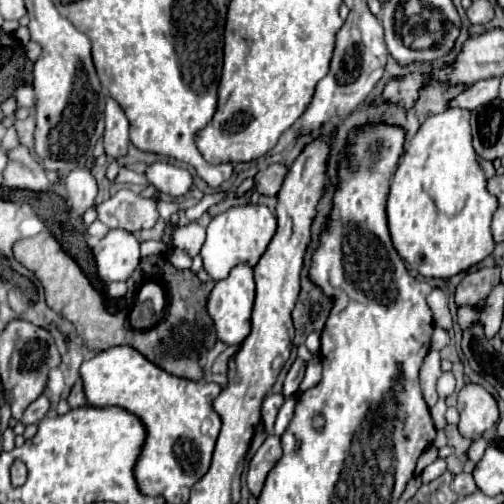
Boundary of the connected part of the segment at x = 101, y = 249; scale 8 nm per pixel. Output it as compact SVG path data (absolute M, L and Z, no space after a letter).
M110 230L94 248L96 272L102 282L128 280L140 262L140 244L126 230Z

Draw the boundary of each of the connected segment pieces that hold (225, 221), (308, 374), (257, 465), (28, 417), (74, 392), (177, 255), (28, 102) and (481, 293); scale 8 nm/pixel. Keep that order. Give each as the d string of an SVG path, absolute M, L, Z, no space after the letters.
M244 204L228 208L226 212L214 216L206 230L206 242L200 248L204 270L212 280L222 280L238 264L254 266L266 252L272 236L276 232L276 216L262 204Z
M312 358L306 362L306 372L304 372L304 378L300 382L300 390L308 390L312 386L316 386L322 378L322 364L320 364L320 358Z
M270 434L264 444L258 448L258 452L252 456L250 460L250 468L248 468L248 476L246 476L246 484L248 490L252 492L252 496L258 496L264 480L268 476L268 472L274 468L274 464L282 458L282 446L280 446L280 438Z
M42 394L42 396L38 396L38 398L26 408L26 412L24 412L24 416L20 418L20 422L22 422L22 424L38 424L38 422L46 416L48 408L50 408L50 402L48 402L48 398Z
M78 380L76 384L74 384L74 388L70 390L70 396L68 396L68 404L70 404L70 408L76 408L76 406L82 406L82 404L86 404L86 398L84 398L84 390L82 390L82 382Z
M172 250L170 256L168 256L168 262L176 268L176 270L188 270L192 266L192 258L182 252L182 250Z
M26 84L26 86L20 86L16 90L16 96L18 96L18 106L34 106L34 90L32 90L32 84Z
M500 266L468 272L456 286L456 304L458 306L464 306L464 304L476 306L478 302L484 302L490 290L498 282L500 282Z

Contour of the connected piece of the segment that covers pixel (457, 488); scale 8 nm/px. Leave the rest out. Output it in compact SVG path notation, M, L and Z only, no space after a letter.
M466 472L456 474L454 480L452 480L452 484L450 484L450 488L452 488L458 496L468 496L468 494L472 494L472 492L478 490L476 484L474 484L472 474L466 474Z

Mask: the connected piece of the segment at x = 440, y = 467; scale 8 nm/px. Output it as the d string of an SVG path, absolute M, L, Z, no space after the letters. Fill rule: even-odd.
M438 458L436 462L432 462L430 466L426 466L424 470L422 470L422 474L420 474L420 478L422 478L422 482L424 484L428 484L430 480L434 480L434 478L438 478L442 472L446 470L446 462L442 460L442 458Z

